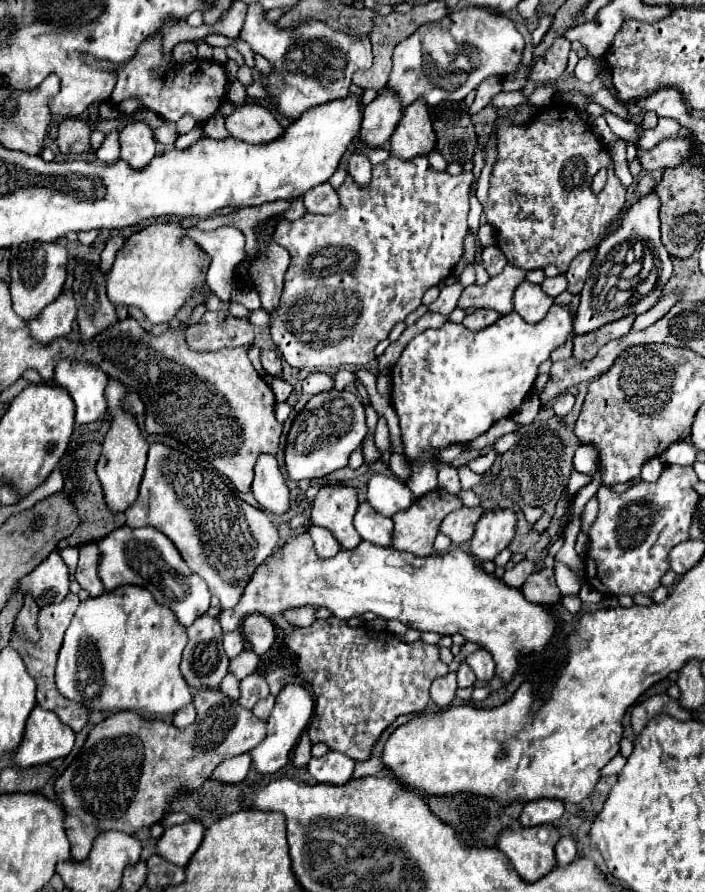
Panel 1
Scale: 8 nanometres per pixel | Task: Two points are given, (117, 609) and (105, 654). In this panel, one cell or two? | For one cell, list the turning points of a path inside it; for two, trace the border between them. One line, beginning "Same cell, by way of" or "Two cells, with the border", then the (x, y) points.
Same cell, by way of (119, 632)

